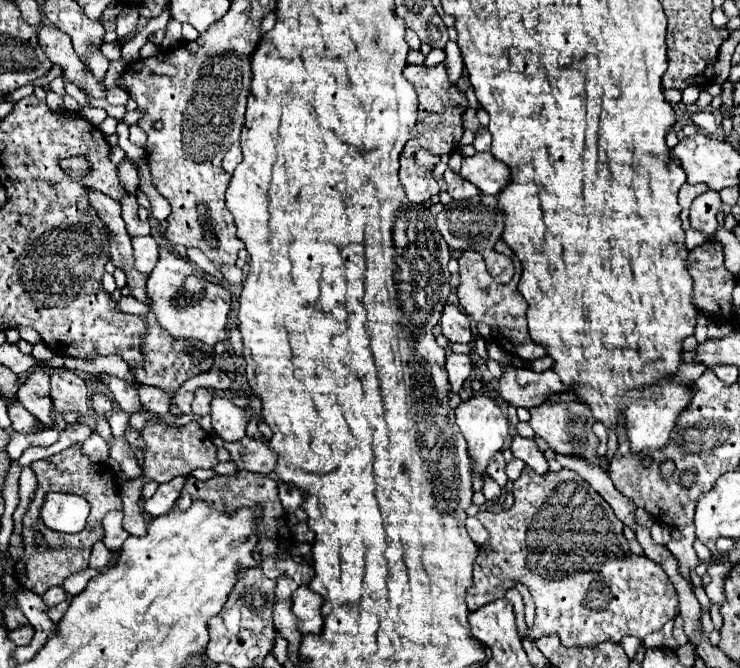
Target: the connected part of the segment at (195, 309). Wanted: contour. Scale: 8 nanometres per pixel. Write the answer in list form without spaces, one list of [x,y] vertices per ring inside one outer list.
[[[160,248],[160,260],[148,278],[146,296],[150,300],[158,324],[172,338],[198,340],[208,346],[214,346],[216,342],[222,342],[226,338],[224,330],[226,330],[226,316],[230,312],[230,292],[226,286],[212,284],[202,278],[200,278],[200,288],[192,290],[188,288],[188,280],[194,276],[196,270],[192,268],[192,264],[178,258],[170,250]]]

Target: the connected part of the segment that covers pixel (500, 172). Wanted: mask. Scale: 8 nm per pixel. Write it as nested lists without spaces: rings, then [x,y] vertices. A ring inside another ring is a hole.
[[[474,154],[470,158],[462,158],[460,176],[472,182],[482,194],[498,194],[510,178],[510,170],[506,164],[492,158],[492,154]]]

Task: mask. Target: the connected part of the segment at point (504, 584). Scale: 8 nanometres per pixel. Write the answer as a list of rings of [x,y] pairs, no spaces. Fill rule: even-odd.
[[[526,466],[514,482],[514,504],[500,512],[482,510],[476,518],[484,524],[490,538],[480,546],[474,562],[472,586],[466,592],[468,610],[504,598],[504,592],[512,588],[514,582],[522,582],[528,586],[536,604],[536,620],[530,638],[558,634],[560,642],[568,648],[620,642],[626,634],[642,640],[646,634],[658,632],[678,612],[676,588],[668,574],[664,574],[662,566],[650,558],[632,554],[624,536],[624,524],[616,518],[612,506],[608,506],[608,502],[604,502],[604,498],[572,470],[562,468],[560,472],[536,474]]]

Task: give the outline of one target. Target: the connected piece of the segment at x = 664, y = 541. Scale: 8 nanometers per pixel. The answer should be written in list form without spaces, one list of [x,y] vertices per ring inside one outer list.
[[[654,523],[650,532],[653,540],[660,545],[666,546],[670,541],[670,527],[665,524]]]

